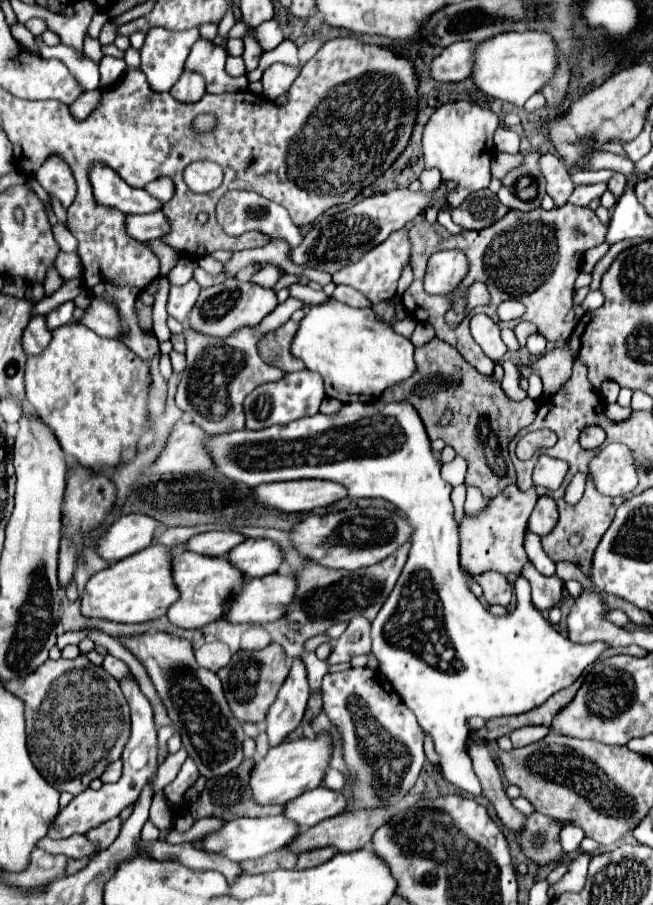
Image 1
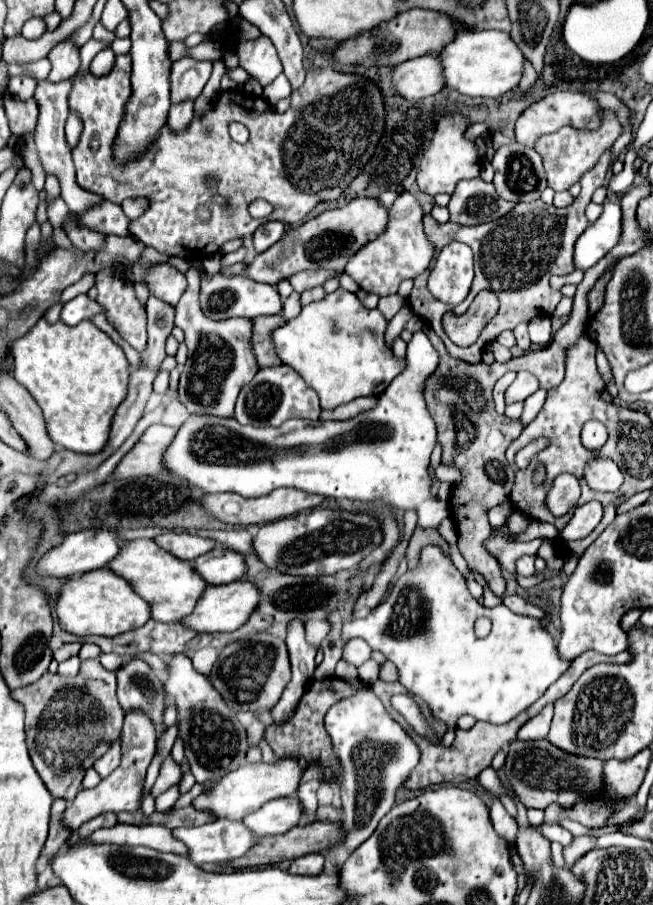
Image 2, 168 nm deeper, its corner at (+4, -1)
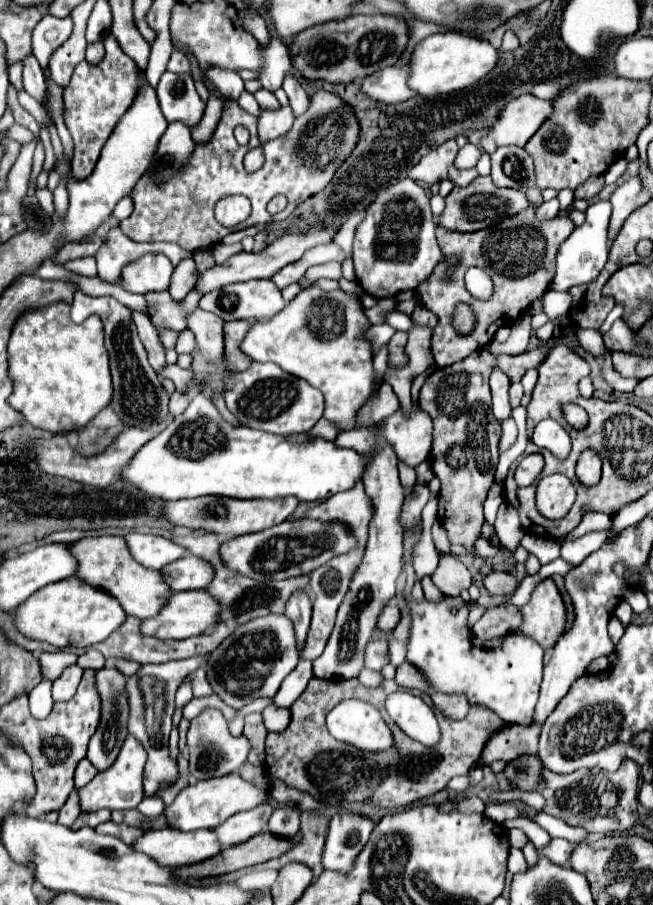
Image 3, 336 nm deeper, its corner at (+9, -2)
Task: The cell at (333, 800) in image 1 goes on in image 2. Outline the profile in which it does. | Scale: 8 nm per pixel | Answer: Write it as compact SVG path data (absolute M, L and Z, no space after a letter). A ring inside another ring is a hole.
M287 796L263 804L263 808L253 812L251 816L245 816L243 824L247 824L247 828L251 828L259 838L263 838L289 832L299 824L301 816L303 816L303 806L299 798Z

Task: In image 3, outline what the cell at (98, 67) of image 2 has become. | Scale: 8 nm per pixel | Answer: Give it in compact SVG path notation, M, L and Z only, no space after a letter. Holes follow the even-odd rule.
M102 41L90 43L88 49L86 49L86 61L88 61L88 63L98 63L98 59L102 59L102 53L104 53Z

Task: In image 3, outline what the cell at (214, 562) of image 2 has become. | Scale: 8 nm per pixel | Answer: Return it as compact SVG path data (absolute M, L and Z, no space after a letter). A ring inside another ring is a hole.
M184 555L178 561L162 567L164 583L170 591L190 591L204 589L212 581L212 569L204 561L196 561L192 555Z

